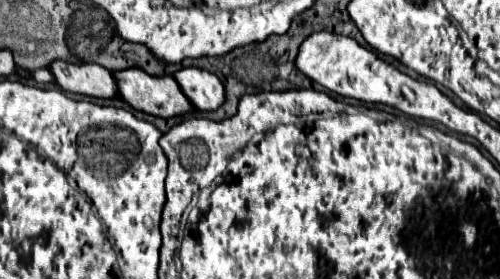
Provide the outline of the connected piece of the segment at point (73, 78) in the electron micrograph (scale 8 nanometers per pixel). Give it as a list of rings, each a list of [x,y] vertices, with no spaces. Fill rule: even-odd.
[[[56,60],[48,70],[54,74],[54,82],[64,92],[84,94],[94,98],[118,96],[112,72],[104,70],[98,64],[70,64],[64,60]]]

